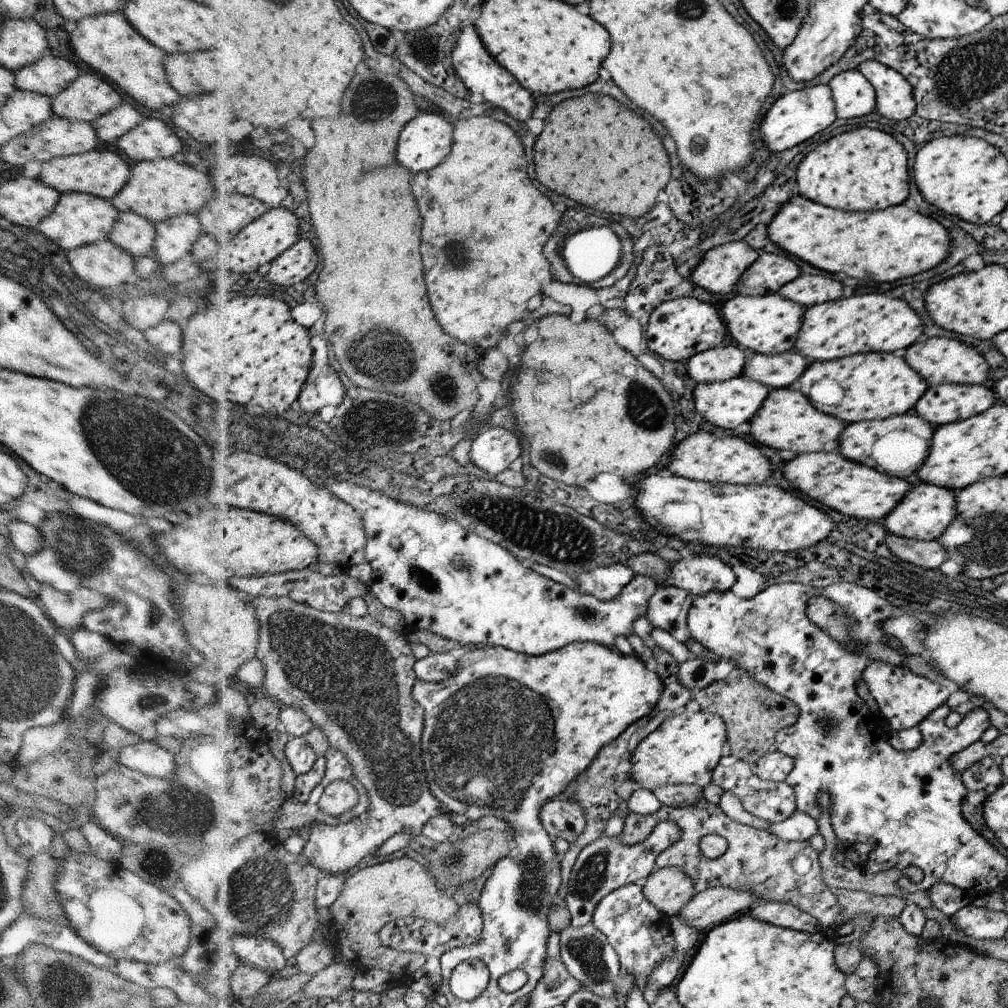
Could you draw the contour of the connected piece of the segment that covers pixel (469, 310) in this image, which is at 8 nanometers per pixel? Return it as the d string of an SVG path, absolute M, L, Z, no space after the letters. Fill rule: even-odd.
M467 116L465 119L459 117L459 121L455 125L455 140L454 152L446 158L446 162L433 168L430 172L424 171L416 174L416 180L413 182L414 192L418 196L418 202L422 204L422 214L426 222L426 232L424 232L425 273L434 310L437 312L446 332L466 344L483 348L485 352L497 346L502 334L506 332L508 324L522 318L522 312L526 310L526 302L540 292L540 284L544 280L552 278L550 276L550 264L544 258L542 248L544 248L546 240L552 236L552 232L556 230L556 226L560 222L560 214L554 212L554 206L548 200L548 196L544 196L528 178L528 162L524 156L524 146L510 126L506 126L504 122L498 122L494 118L488 118L488 116Z

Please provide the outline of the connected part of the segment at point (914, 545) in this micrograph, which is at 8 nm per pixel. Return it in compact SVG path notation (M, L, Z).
M892 533L886 535L885 538L886 546L890 548L892 554L896 554L900 560L912 562L920 568L936 570L942 566L942 562L947 560L947 552L937 540L914 540Z

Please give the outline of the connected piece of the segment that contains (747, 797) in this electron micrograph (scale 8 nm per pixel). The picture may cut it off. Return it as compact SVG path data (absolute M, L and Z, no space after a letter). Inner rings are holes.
M736 761L730 766L718 765L714 773L714 784L717 784L723 790L730 790L738 796L746 812L750 812L762 820L771 824L781 823L789 818L797 810L797 800L795 799L794 789L784 781L775 783L766 780L757 775L754 766L746 761Z

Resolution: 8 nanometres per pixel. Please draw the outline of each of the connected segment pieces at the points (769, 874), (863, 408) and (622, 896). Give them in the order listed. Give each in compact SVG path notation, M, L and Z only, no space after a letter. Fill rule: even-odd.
M704 796L694 805L681 809L662 805L660 810L651 815L630 812L623 824L621 841L626 846L640 844L662 822L678 824L682 829L682 836L656 857L655 869L669 866L681 868L693 879L696 893L714 887L748 891L758 901L783 901L797 905L805 913L816 917L822 929L837 928L843 922L843 908L838 905L838 889L830 888L824 882L819 856L809 841L782 841L770 830L758 830L731 820L719 805L707 801ZM711 834L719 834L727 840L728 850L717 858L706 857L701 852L702 838ZM798 856L808 858L807 875L798 872Z
M899 352L858 353L838 360L813 361L794 386L818 410L836 417L846 426L913 412L929 387L927 380Z
M632 883L618 887L607 894L593 912L593 925L607 936L607 941L619 956L622 974L632 973L634 988L642 991L649 982L649 976L661 966L664 959L675 955L675 944L671 918L660 912L646 897L643 888Z

